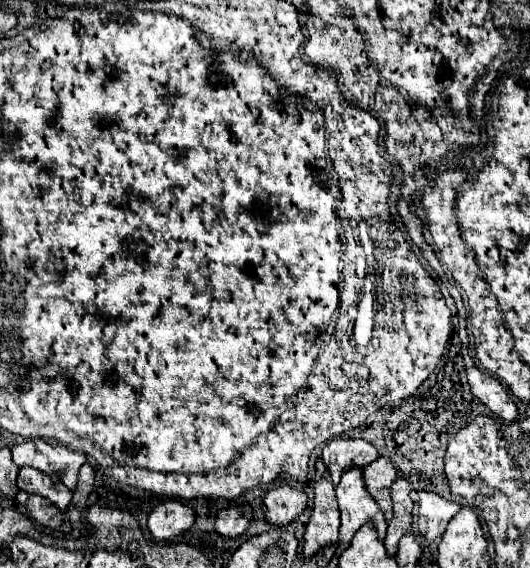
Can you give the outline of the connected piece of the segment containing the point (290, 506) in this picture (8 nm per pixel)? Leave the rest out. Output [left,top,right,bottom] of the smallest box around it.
[264,484,308,526]

